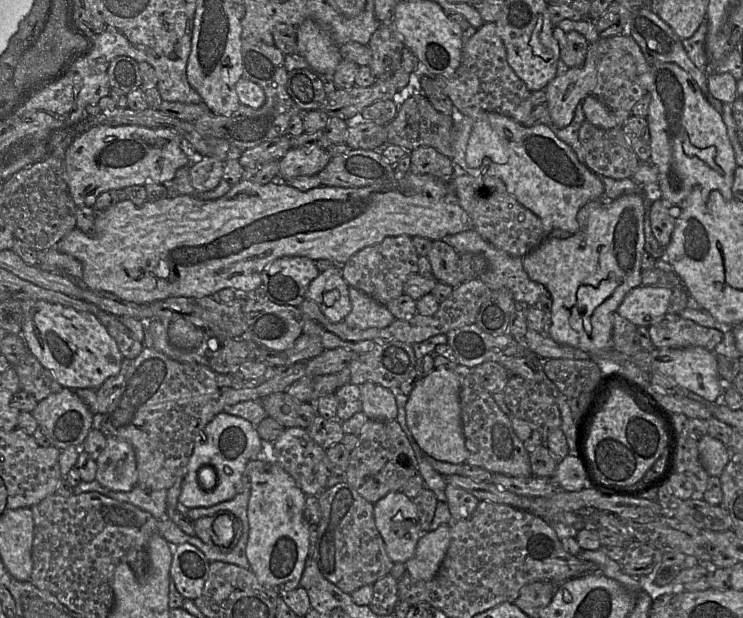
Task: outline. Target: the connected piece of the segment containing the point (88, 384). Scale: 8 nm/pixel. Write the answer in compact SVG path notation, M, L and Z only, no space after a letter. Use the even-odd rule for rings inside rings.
M23 300L20 306L21 337L29 352L52 373L62 387L96 390L109 377L119 373L124 356L106 327L92 313L43 300Z

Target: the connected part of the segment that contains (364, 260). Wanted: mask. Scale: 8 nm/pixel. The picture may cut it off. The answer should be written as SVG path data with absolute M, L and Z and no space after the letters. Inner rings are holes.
M408 235L389 236L381 242L367 246L341 265L341 273L349 286L355 287L382 305L403 294L404 284L411 274L418 273L419 254L412 237Z

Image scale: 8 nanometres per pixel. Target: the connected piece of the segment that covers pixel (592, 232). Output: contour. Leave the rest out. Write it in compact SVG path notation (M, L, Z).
M630 193L612 201L604 198L584 205L577 214L579 230L568 238L549 236L523 257L529 278L549 290L553 297L550 327L547 335L554 341L582 349L589 354L610 347L613 315L625 295L641 283L641 258L644 249L644 218L648 199L642 193Z

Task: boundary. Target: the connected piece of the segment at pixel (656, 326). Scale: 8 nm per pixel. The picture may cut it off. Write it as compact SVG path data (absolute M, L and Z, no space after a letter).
M668 312L660 320L648 327L653 345L656 348L703 347L713 351L721 342L722 332L701 326L684 319L679 314Z

